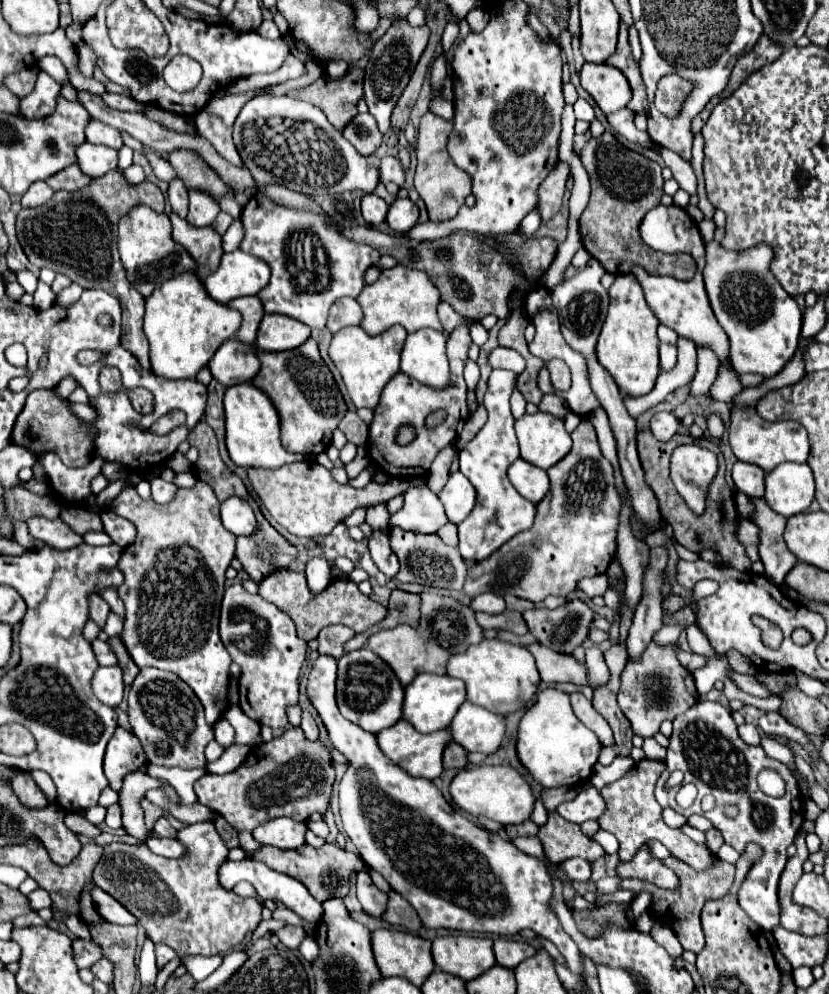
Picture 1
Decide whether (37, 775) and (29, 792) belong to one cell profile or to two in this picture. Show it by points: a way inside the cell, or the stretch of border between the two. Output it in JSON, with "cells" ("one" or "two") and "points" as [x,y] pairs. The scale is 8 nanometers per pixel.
{"cells":"two","points":[[30,773],[33,780],[36,782],[37,786],[43,791],[43,793],[47,797],[49,805]]}

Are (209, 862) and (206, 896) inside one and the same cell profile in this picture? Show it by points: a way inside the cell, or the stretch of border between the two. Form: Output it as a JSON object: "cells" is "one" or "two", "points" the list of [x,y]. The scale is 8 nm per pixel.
{"cells":"one","points":[[199,881]]}

